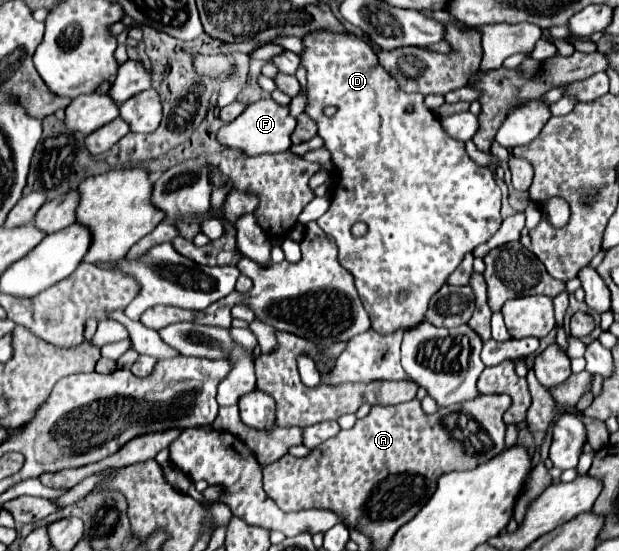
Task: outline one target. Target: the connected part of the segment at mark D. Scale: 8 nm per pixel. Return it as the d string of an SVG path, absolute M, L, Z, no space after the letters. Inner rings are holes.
M318 32L318 34L308 34L308 38L302 40L304 42L304 52L300 54L302 58L302 66L306 66L308 72L308 84L306 84L306 96L308 96L308 104L306 104L306 114L318 124L318 134L324 138L324 146L330 150L332 154L332 164L336 166L338 174L336 176L336 186L332 190L332 206L328 208L328 212L318 220L320 228L330 234L336 244L338 244L338 258L340 262L354 274L354 282L356 282L356 290L360 294L360 300L370 316L372 328L388 334L396 328L412 328L418 322L424 320L424 314L428 310L428 300L432 298L432 294L436 294L436 290L440 290L440 286L446 284L446 278L452 274L452 270L458 268L458 264L462 262L466 252L472 252L478 244L486 242L492 238L492 234L500 228L502 218L500 218L500 206L502 206L502 190L496 184L494 172L488 166L478 166L474 160L470 160L470 156L464 150L464 142L450 138L448 134L444 134L438 116L434 116L426 106L424 106L424 96L422 94L406 94L404 90L398 88L396 80L378 64L376 54L370 50L370 46L366 42L362 42L358 36L352 34L328 34L328 32ZM326 106L336 106L338 112L336 116L328 118L324 114ZM356 222L366 222L368 224L368 232L360 238L352 236L350 228Z

